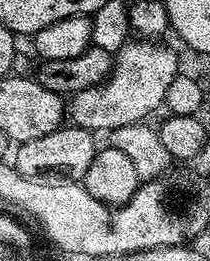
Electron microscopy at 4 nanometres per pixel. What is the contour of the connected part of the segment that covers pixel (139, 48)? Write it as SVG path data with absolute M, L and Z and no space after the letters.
M127 40L114 55L111 75L98 88L80 90L69 100L70 121L80 129L110 132L117 127L138 125L151 112L165 104L164 96L181 66L165 46L147 40Z

